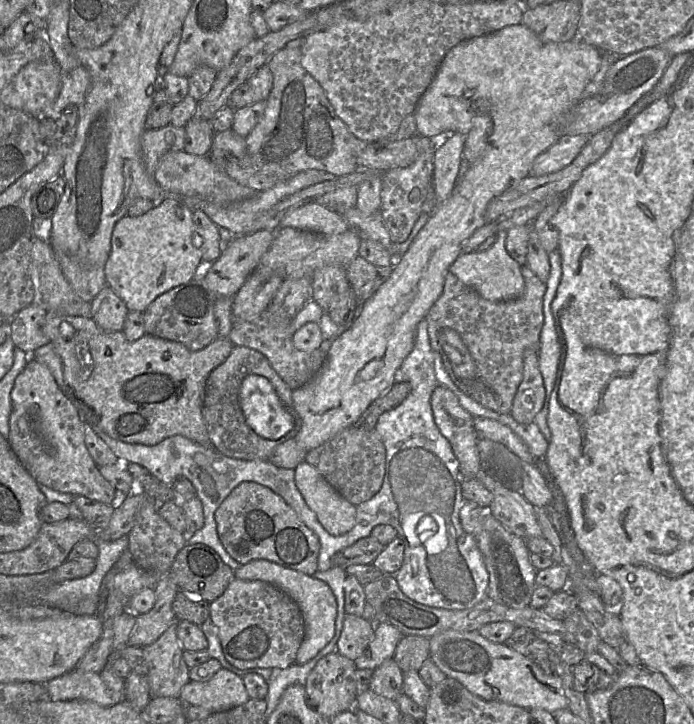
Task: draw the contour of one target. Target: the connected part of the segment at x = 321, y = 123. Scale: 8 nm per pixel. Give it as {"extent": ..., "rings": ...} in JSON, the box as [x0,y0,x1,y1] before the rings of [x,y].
{"extent":[225,48,376,192],"rings":[[[288,48],[278,51],[273,57],[271,57],[267,61],[267,65],[269,66],[272,74],[273,74],[273,87],[266,99],[267,106],[265,111],[258,121],[256,126],[252,129],[252,131],[245,137],[246,146],[247,146],[247,157],[240,161],[225,161],[225,172],[226,174],[238,182],[241,185],[248,186],[254,189],[257,192],[266,191],[279,183],[285,182],[289,180],[291,177],[296,175],[297,173],[306,171],[306,170],[322,170],[336,176],[347,176],[351,173],[356,172],[359,169],[358,166],[358,156],[359,154],[368,146],[369,143],[376,142],[367,142],[357,138],[347,127],[344,121],[336,114],[332,104],[328,100],[326,96],[326,92],[321,87],[321,85],[313,78],[313,76],[303,67],[302,65],[302,52],[300,48]]]}

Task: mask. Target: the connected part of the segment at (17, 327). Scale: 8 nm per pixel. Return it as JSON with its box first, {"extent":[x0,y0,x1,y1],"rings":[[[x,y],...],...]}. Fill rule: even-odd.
{"extent":[9,302,49,353],"rings":[[[33,302],[9,321],[9,337],[15,348],[31,353],[49,343],[48,338],[42,332],[46,313],[45,307],[39,302]]]}

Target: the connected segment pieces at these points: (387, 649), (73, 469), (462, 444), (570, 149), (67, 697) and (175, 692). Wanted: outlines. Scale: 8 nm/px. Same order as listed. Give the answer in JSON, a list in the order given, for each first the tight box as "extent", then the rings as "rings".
[{"extent":[355,623,404,670],"rings":[[[381,623],[366,651],[355,660],[358,669],[375,670],[388,659],[393,658],[398,643],[404,637],[396,627]]]},{"extent":[7,358,117,505],"rings":[[[29,358],[16,377],[10,396],[12,410],[7,440],[20,463],[37,483],[73,496],[82,495],[101,503],[116,505],[117,491],[101,475],[91,458],[84,443],[84,424],[73,404],[60,390],[49,368]]]},{"extent":[431,385,482,479],"rings":[[[438,385],[431,395],[433,417],[459,461],[461,479],[475,479],[482,469],[477,433],[471,417],[463,411],[457,399],[451,390]]]},{"extent":[529,134,589,176],"rings":[[[562,134],[556,143],[536,158],[529,176],[543,176],[565,168],[582,151],[589,137],[582,134]]]},{"extent":[45,668,123,707],"rings":[[[76,668],[45,684],[47,698],[52,702],[86,700],[107,707],[116,704],[123,697],[114,695],[107,688],[100,673],[84,673]]]},{"extent":[135,623,190,698],"rings":[[[173,623],[154,643],[144,647],[143,660],[135,664],[137,673],[146,676],[150,697],[180,698],[181,689],[190,681],[189,667],[183,660],[183,648]]]}]

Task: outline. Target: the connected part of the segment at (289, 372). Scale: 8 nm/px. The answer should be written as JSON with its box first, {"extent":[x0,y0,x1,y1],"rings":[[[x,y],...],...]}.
{"extent":[227,308,326,389],"rings":[[[267,308],[256,318],[249,321],[234,322],[227,339],[234,346],[244,346],[263,354],[280,378],[292,389],[298,389],[309,382],[321,369],[326,359],[326,352],[316,349],[312,352],[303,352],[295,348],[292,328],[294,317],[287,315],[273,315]]]}

